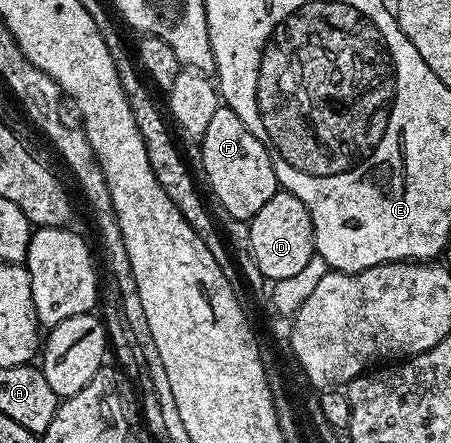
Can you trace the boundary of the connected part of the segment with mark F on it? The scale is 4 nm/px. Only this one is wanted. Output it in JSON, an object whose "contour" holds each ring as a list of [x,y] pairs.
{"contour":[[[219,105],[218,111],[212,116],[208,124],[208,132],[200,139],[202,146],[202,170],[210,181],[210,190],[218,197],[218,202],[234,218],[249,220],[272,200],[272,196],[280,189],[278,177],[272,168],[270,153],[264,148],[252,132],[232,112],[230,107]]]}

